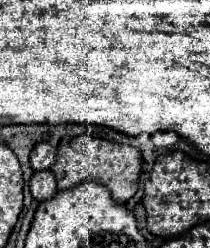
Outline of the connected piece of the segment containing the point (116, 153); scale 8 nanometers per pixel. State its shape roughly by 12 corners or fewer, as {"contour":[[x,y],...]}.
{"contour":[[78,135],[60,143],[58,189],[96,181],[116,203],[138,191],[136,147]]}

